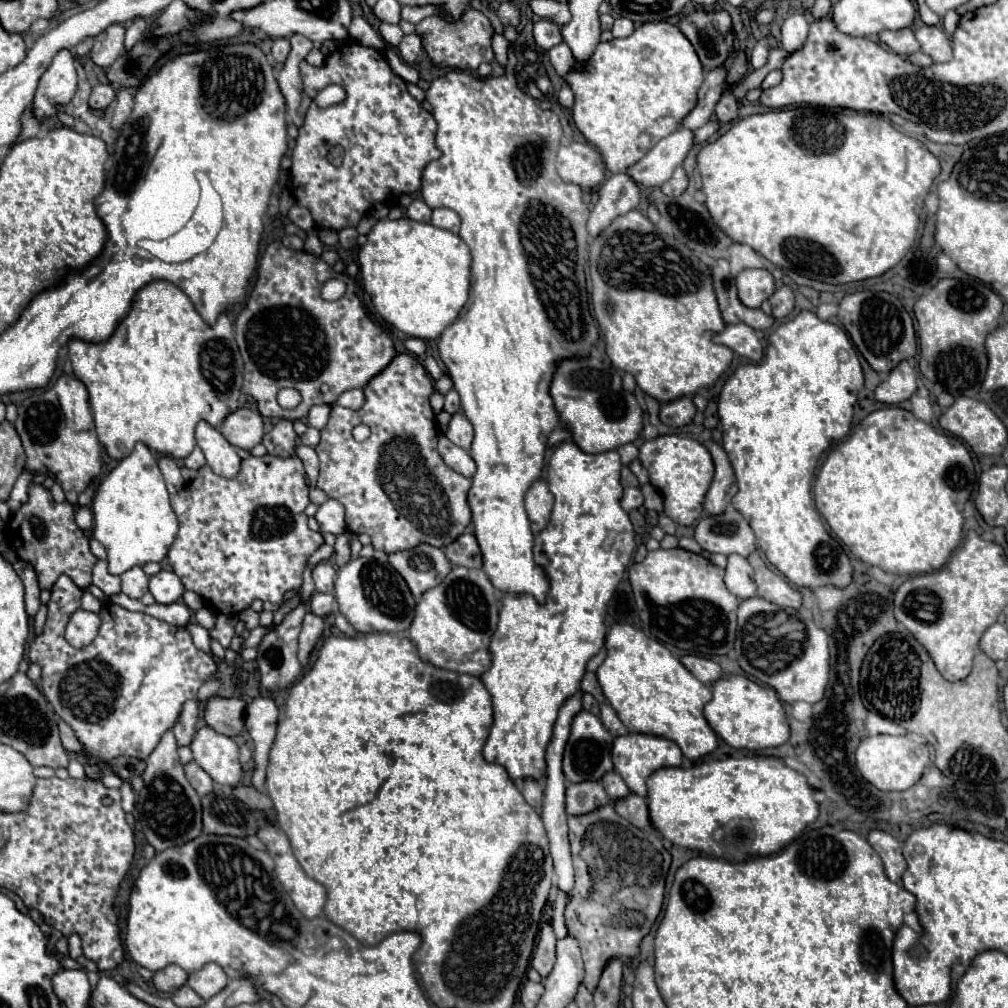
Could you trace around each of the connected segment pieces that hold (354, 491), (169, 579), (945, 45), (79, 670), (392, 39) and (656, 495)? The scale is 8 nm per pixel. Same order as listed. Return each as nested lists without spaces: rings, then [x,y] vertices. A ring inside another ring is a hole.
[[[397,354],[393,362],[365,386],[367,402],[359,412],[331,406],[329,422],[321,430],[321,442],[315,448],[321,462],[317,486],[325,490],[329,498],[335,498],[345,506],[347,530],[351,534],[369,534],[373,548],[385,554],[403,552],[415,548],[417,544],[445,548],[445,544],[457,540],[457,536],[461,536],[471,522],[471,510],[467,504],[471,480],[447,468],[437,452],[439,434],[435,414],[429,406],[431,394],[433,382],[425,368],[413,356]],[[357,424],[367,424],[371,428],[371,438],[365,442],[355,442],[351,430]]]
[[[161,570],[149,580],[149,590],[159,604],[173,604],[183,596],[185,586],[175,572]]]
[[[921,26],[915,30],[915,38],[921,50],[933,58],[933,62],[949,62],[953,58],[951,40],[939,26]]]
[[[59,576],[51,588],[51,602],[43,634],[29,644],[31,662],[43,668],[41,692],[47,696],[55,712],[75,730],[87,754],[95,756],[101,764],[117,756],[147,758],[159,744],[161,736],[177,722],[183,702],[197,700],[197,690],[203,682],[217,672],[215,660],[203,650],[195,648],[187,628],[171,626],[143,612],[129,612],[117,604],[105,604],[103,624],[97,638],[85,648],[73,648],[65,640],[65,626],[75,610],[79,610],[81,588],[69,576]]]
[[[381,22],[379,34],[391,46],[397,46],[401,42],[401,38],[403,38],[403,30],[397,24],[389,24],[389,22]]]
[[[641,486],[641,491],[644,497],[644,507],[648,510],[655,510],[658,513],[663,512],[663,498],[661,493],[656,488],[645,488]]]

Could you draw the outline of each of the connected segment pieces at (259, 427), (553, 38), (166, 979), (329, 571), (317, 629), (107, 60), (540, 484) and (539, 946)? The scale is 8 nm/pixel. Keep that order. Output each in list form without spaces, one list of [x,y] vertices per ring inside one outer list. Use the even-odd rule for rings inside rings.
[[[239,408],[225,418],[219,430],[233,446],[251,450],[263,438],[263,418],[257,410]]]
[[[539,20],[533,26],[533,32],[535,32],[536,45],[544,51],[548,51],[553,46],[557,46],[563,40],[559,26],[553,24],[553,22],[549,22],[549,20]]]
[[[167,966],[153,974],[153,986],[159,992],[175,992],[187,982],[187,972],[179,966]]]
[[[321,562],[313,570],[313,580],[315,580],[315,590],[317,592],[333,592],[333,582],[335,582],[335,568],[329,562]]]
[[[309,612],[309,618],[303,620],[303,630],[301,630],[301,648],[307,650],[307,656],[315,648],[321,632],[323,632],[323,618]]]
[[[121,24],[109,26],[95,38],[95,46],[89,54],[91,60],[101,68],[109,68],[123,52],[123,38],[125,38],[125,28]]]
[[[537,480],[537,482],[529,488],[529,492],[527,492],[527,496],[525,496],[525,508],[527,508],[529,520],[531,520],[533,532],[539,534],[539,532],[549,524],[551,510],[553,510],[553,494],[549,492],[547,482]]]
[[[545,924],[537,936],[537,944],[535,944],[535,950],[533,950],[533,958],[531,958],[531,966],[545,978],[553,964],[555,964],[555,934],[553,934],[553,926],[551,924]]]

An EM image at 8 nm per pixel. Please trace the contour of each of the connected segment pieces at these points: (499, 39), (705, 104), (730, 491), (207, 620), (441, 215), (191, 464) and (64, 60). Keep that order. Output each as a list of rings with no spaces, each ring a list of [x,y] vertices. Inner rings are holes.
[[[495,34],[493,36],[493,50],[495,50],[495,60],[505,68],[507,66],[507,48],[509,48],[509,42],[505,40],[505,36],[501,34]]]
[[[725,66],[705,72],[705,82],[699,88],[699,102],[693,108],[693,112],[683,120],[685,128],[697,130],[713,116],[713,110],[715,110],[723,90],[725,90],[725,76],[727,76],[727,68]]]
[[[705,442],[705,448],[713,456],[715,478],[711,482],[711,488],[707,492],[703,508],[709,516],[717,516],[717,514],[725,512],[725,508],[731,504],[733,496],[737,494],[737,482],[735,482],[735,474],[733,474],[727,452],[715,442]]]
[[[201,608],[201,610],[197,610],[195,612],[195,622],[199,624],[199,626],[203,626],[203,628],[213,628],[213,624],[215,624],[215,620],[217,620],[217,616],[215,616],[215,612],[209,612],[207,608]]]
[[[435,208],[431,224],[437,226],[437,228],[443,228],[443,230],[449,230],[449,232],[457,234],[459,226],[461,226],[461,220],[459,220],[457,212],[453,212],[449,208]]]
[[[195,448],[195,450],[185,458],[185,466],[187,466],[187,468],[195,468],[195,470],[199,470],[201,466],[205,466],[205,456],[203,456],[201,448]]]
[[[61,50],[47,72],[39,80],[39,88],[33,98],[33,116],[37,120],[55,116],[57,110],[75,96],[77,90],[77,72],[75,72],[75,58],[69,50]]]

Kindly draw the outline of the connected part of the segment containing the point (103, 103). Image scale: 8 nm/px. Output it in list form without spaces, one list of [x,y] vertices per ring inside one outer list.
[[[97,84],[91,92],[89,106],[93,110],[105,110],[115,100],[115,88],[111,84]]]

